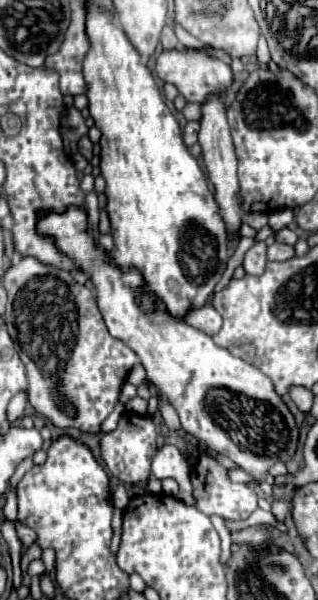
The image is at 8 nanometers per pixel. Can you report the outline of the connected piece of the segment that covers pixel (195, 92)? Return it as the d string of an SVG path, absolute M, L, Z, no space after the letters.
M188 47L162 51L160 57L156 59L156 73L164 83L176 85L176 89L186 97L186 101L194 101L194 103L202 103L206 99L206 95L210 95L212 91L220 91L224 95L228 85L234 79L230 65L226 65L214 57L208 57L206 53L202 53L198 49L188 49Z

